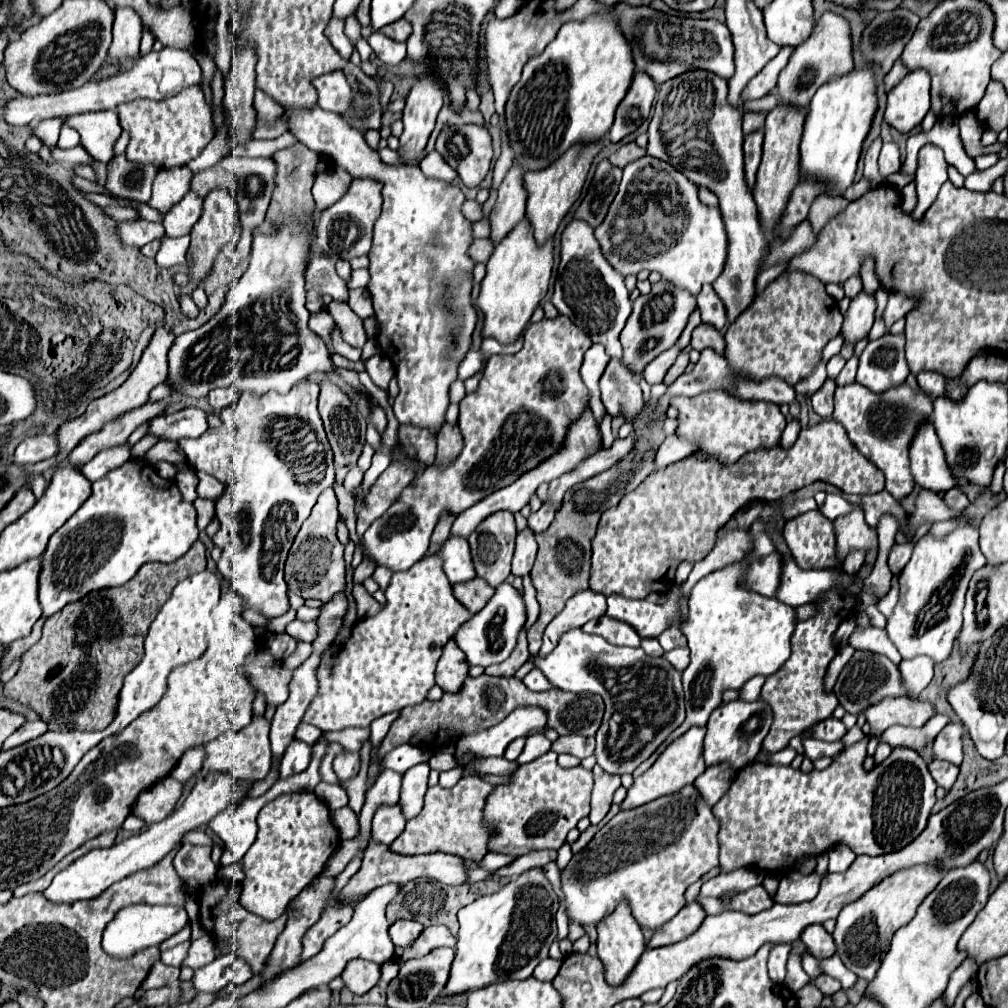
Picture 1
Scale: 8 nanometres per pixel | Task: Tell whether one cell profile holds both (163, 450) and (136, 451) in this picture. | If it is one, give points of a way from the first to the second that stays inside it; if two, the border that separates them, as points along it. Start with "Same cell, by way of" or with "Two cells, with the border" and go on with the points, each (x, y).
Two cells, with the border (142, 462), (144, 456), (149, 451), (149, 449), (156, 445), (160, 440)

